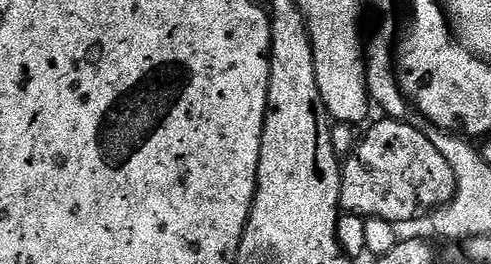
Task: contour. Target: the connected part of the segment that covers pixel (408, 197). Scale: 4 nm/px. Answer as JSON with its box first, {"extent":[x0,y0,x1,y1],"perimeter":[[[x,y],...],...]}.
{"extent":[341,116,458,224],"perimeter":[[[389,116],[383,119],[367,132],[366,139],[363,137],[354,153],[345,159],[342,166],[341,209],[361,216],[383,218],[395,224],[409,224],[448,205],[458,192],[458,180],[433,137],[430,139],[424,131],[409,126],[409,121],[395,120]]]}

